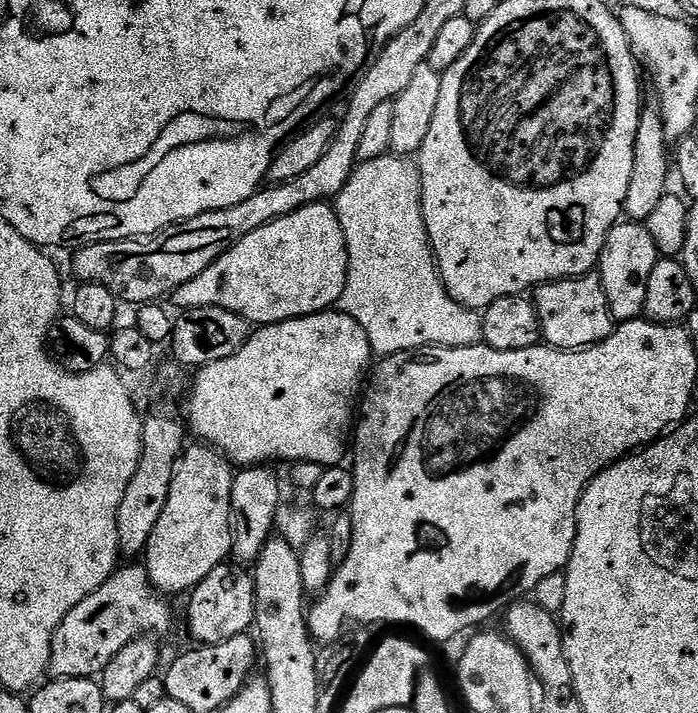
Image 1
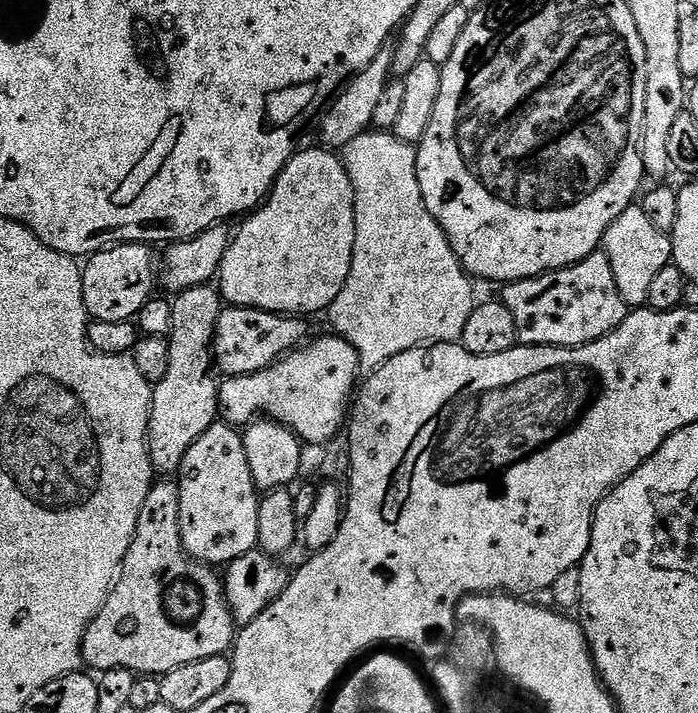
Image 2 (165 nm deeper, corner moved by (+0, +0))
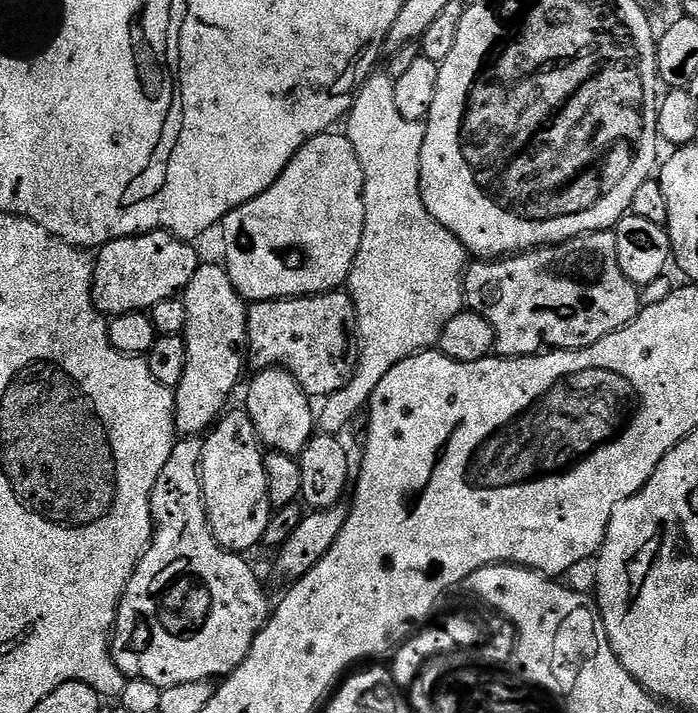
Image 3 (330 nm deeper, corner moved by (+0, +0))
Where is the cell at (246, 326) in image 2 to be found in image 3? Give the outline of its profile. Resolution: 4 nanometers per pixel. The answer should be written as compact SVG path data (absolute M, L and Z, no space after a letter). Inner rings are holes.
M337 290L334 292L325 292L322 296L290 296L286 300L257 300L248 304L248 317L246 318L246 330L248 331L248 350L247 359L250 361L253 369L261 368L284 368L290 374L294 374L294 378L298 382L298 386L302 386L302 390L310 398L327 398L333 396L338 390L342 390L350 382L350 378L354 378L356 367L360 361L360 334L356 330L356 303L347 291Z

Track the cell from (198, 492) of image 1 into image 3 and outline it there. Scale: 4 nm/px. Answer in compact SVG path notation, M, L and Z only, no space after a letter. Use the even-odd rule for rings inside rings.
M240 406L234 408L225 411L204 436L200 477L208 525L214 538L226 550L248 554L255 544L261 543L274 509L264 469L265 449L247 411Z

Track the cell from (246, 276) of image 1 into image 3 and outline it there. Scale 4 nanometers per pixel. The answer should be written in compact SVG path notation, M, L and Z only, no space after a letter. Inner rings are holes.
M332 135L306 141L270 190L224 217L223 263L245 301L322 296L347 285L366 226L364 175L347 135Z

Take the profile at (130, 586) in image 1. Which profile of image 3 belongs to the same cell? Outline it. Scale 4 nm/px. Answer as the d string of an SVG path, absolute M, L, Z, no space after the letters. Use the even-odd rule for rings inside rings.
M180 436L166 466L158 473L158 482L150 494L154 531L150 546L142 554L120 605L112 628L112 657L125 678L142 678L159 688L182 682L219 681L229 676L250 654L254 638L270 615L270 603L256 572L239 552L222 547L208 525L200 467L204 459L204 436Z

